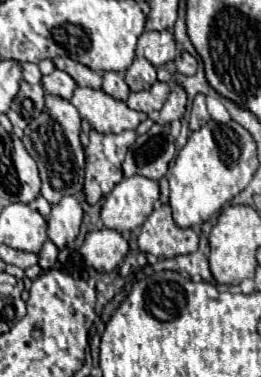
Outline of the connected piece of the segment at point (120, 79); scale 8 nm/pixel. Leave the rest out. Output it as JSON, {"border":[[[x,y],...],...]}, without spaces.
{"border":[[[105,71],[103,75],[103,91],[109,93],[111,97],[115,99],[121,99],[121,101],[127,101],[129,97],[129,85],[125,83],[125,77],[123,73],[119,71]]]}

